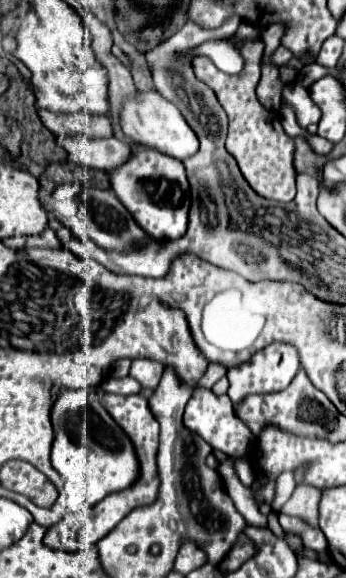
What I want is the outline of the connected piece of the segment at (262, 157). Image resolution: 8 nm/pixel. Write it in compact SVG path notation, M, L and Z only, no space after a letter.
M249 39L245 47L241 47L241 55L245 55L245 71L241 75L225 75L217 71L209 59L193 59L193 69L197 79L207 83L215 93L219 103L229 115L229 135L227 135L227 151L237 159L239 169L251 189L271 201L289 203L295 199L295 169L293 169L293 139L283 131L279 123L279 115L263 109L257 101L255 87L259 83L259 65L263 55L263 41Z

